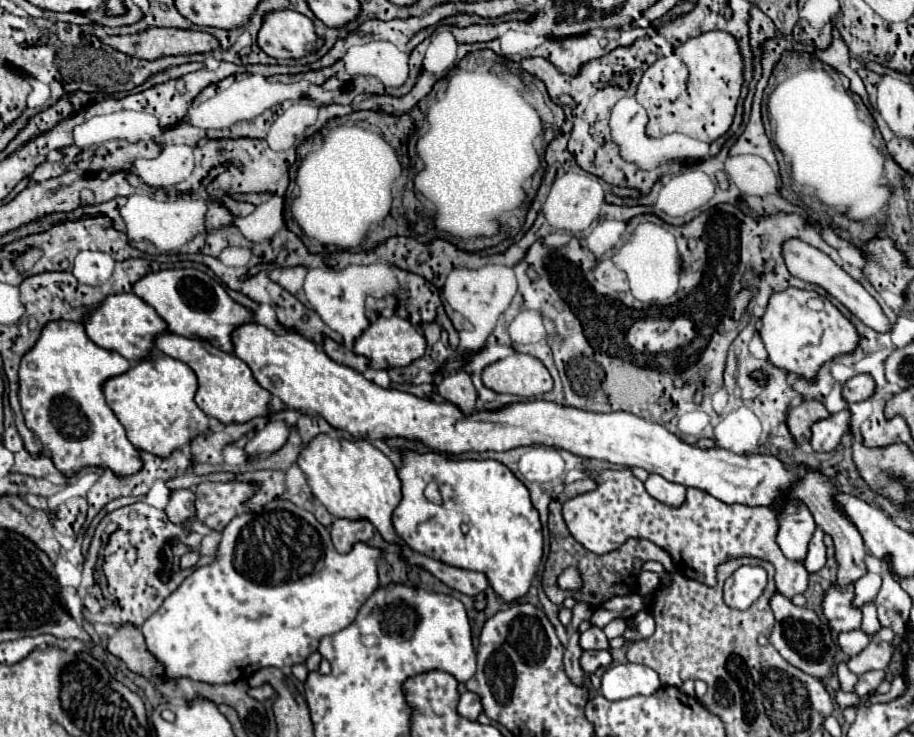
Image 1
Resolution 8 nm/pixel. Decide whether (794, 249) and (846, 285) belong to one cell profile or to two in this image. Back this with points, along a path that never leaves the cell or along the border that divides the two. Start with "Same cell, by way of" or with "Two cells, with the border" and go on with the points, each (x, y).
Same cell, by way of (818, 261)

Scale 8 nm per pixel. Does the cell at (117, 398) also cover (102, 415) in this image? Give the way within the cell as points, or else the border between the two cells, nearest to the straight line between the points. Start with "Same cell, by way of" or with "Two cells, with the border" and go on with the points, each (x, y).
Two cells, with the border (126, 372), (115, 378), (110, 378), (103, 387), (108, 406), (114, 411), (116, 418), (120, 420), (126, 431)

